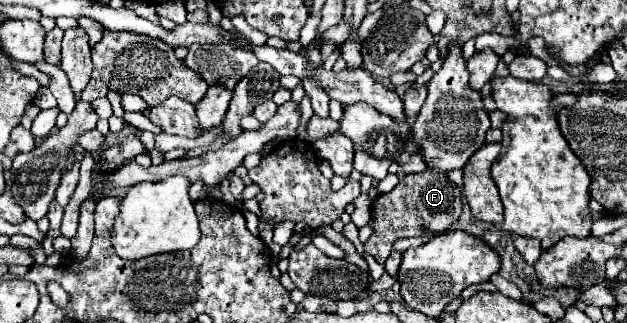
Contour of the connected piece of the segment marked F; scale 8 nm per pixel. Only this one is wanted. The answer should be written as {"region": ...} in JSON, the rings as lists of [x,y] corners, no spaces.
{"region":[[[433,170],[407,174],[399,180],[399,184],[389,194],[381,194],[373,202],[375,234],[371,234],[371,238],[363,244],[365,252],[371,254],[379,264],[383,264],[395,240],[409,236],[441,234],[459,220],[461,210],[463,210],[461,190],[445,174],[437,174]]]}

